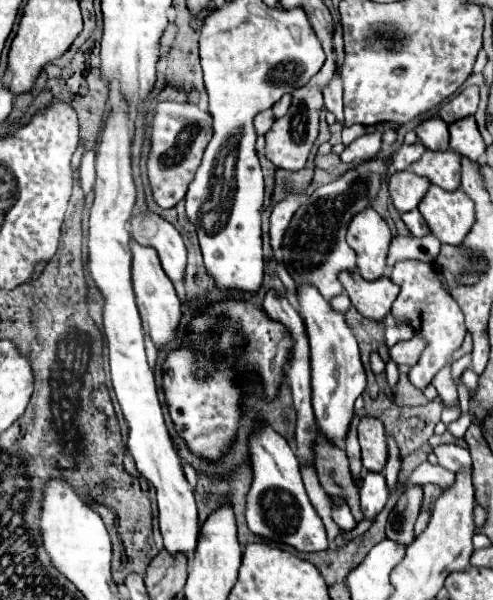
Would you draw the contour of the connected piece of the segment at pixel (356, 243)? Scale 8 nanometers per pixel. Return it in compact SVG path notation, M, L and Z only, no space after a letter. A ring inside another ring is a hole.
M372 207L354 215L348 225L346 241L356 251L358 273L366 281L376 281L384 275L390 239L390 227Z

